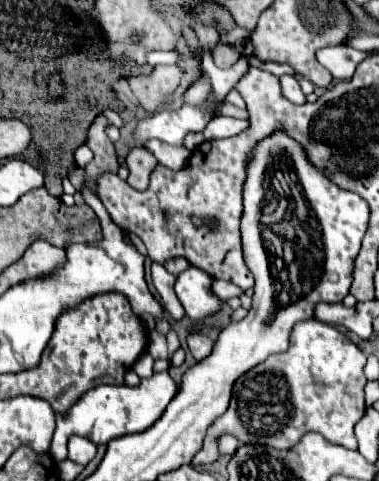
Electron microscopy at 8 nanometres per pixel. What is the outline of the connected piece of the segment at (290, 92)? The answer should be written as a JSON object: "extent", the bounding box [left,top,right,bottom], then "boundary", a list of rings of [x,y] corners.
{"extent":[280,74,306,105],"boundary":[[[285,74],[280,78],[282,78],[282,93],[284,93],[286,99],[290,99],[290,101],[296,103],[296,105],[306,103],[306,97],[304,97],[304,93],[302,93],[299,82],[296,81],[294,75]]]}

